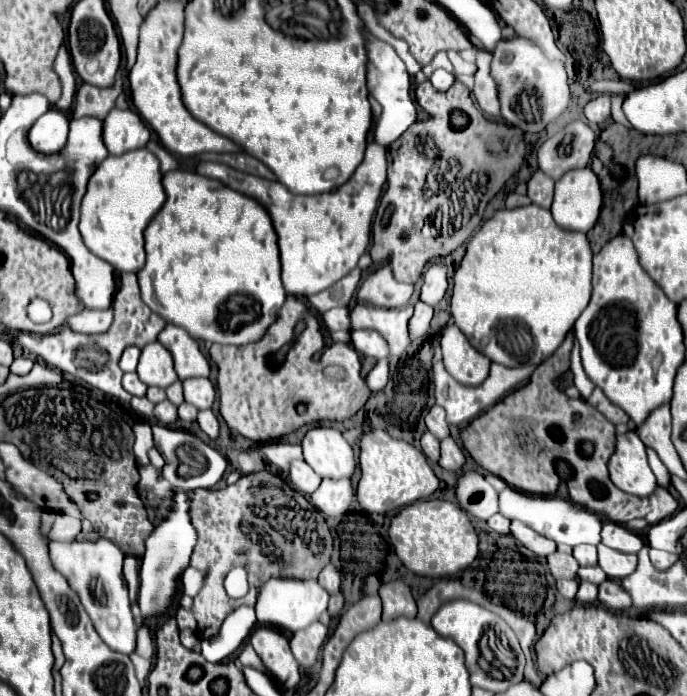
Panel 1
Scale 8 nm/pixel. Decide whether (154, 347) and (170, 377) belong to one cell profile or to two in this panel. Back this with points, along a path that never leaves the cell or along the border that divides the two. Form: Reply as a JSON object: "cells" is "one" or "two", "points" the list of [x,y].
{"cells":"one","points":[[156,360],[168,369]]}

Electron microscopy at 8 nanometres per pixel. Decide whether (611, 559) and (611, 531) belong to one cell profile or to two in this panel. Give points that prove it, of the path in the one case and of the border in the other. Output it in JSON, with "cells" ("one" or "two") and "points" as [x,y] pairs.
{"cells":"two","points":[[602,543],[605,544],[605,546],[608,546],[609,548],[614,548],[615,550],[618,550],[619,552],[637,555]]}

